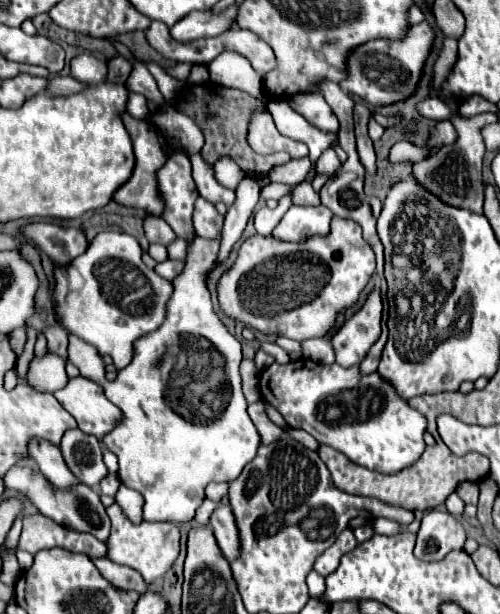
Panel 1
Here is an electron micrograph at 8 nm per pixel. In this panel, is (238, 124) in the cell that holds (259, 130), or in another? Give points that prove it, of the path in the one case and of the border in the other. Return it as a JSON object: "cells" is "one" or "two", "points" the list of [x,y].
{"cells":"two","points":[[263,112],[256,111],[252,115],[248,143],[258,155],[269,155],[274,153],[274,151],[278,151]]}

